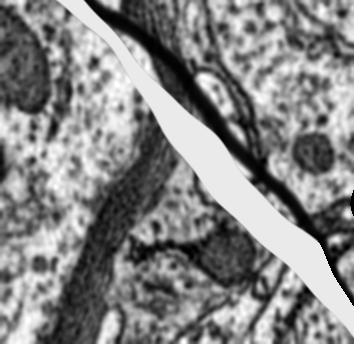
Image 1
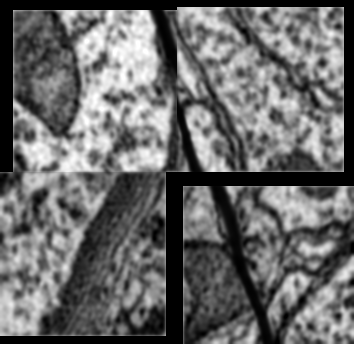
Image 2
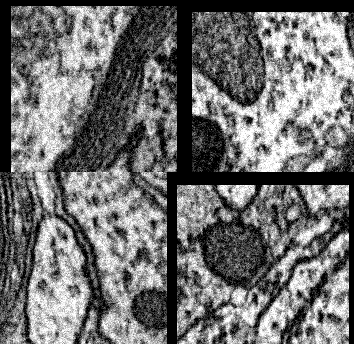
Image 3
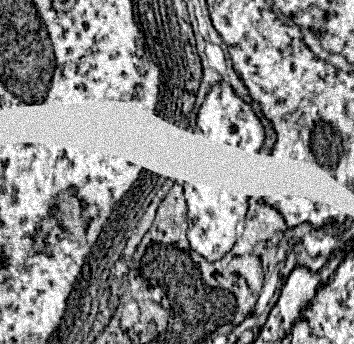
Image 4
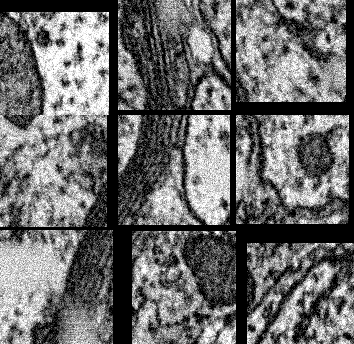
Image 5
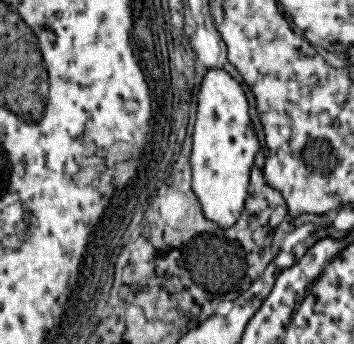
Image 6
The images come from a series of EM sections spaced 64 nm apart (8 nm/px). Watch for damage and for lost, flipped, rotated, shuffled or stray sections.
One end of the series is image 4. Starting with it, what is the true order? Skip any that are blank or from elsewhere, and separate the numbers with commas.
4, 2, 5, 6, 3, 1

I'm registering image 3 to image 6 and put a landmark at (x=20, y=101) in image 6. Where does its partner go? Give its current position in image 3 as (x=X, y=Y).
(x=236, y=84)

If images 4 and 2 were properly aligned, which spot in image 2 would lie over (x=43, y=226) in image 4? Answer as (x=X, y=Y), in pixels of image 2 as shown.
(x=48, y=191)

